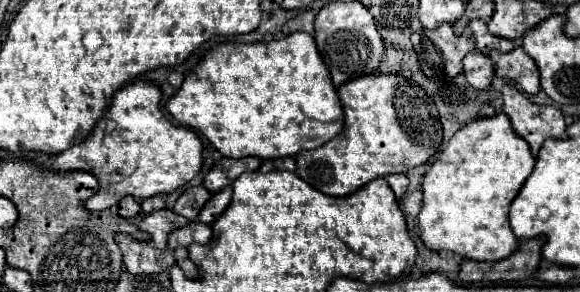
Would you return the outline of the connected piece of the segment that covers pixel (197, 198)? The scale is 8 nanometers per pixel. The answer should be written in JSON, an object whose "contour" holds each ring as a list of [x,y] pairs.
{"contour":[[[193,186],[187,188],[175,202],[173,212],[179,216],[185,216],[189,222],[193,222],[199,214],[199,210],[203,208],[203,204],[211,198],[211,192],[207,192],[203,186]]]}

